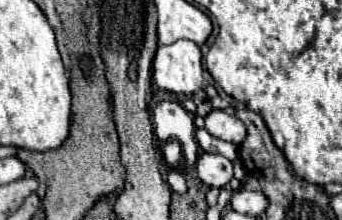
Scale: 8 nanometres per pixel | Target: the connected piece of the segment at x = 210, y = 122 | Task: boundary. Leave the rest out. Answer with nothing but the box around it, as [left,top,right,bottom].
[205,111,247,145]

